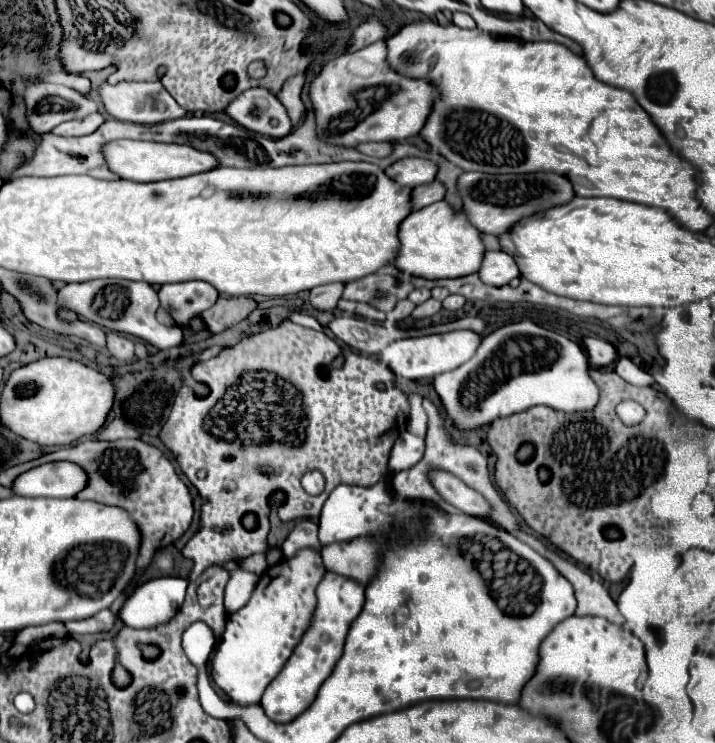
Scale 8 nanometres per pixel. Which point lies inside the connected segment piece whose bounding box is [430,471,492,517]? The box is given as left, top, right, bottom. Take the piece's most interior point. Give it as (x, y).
(451, 488)

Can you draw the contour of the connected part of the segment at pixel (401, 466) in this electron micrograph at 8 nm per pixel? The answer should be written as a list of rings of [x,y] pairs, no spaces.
[[[408,431],[402,432],[396,439],[388,461],[391,472],[399,472],[414,466],[422,459],[425,451],[424,438]]]

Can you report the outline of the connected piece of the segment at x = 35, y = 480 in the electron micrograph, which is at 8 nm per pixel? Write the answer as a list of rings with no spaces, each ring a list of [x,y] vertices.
[[[70,461],[46,463],[22,473],[12,489],[24,497],[76,497],[88,483],[84,469]]]

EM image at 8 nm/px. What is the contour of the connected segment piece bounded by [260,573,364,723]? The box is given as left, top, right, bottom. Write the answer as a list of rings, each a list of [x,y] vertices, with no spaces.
[[[336,573],[324,575],[324,581],[318,585],[316,595],[318,595],[318,607],[310,629],[304,633],[302,641],[298,643],[298,647],[294,649],[292,657],[286,661],[282,671],[266,687],[260,701],[266,715],[276,723],[290,723],[312,705],[320,685],[326,681],[336,661],[342,657],[344,641],[352,621],[364,607],[364,587]]]

